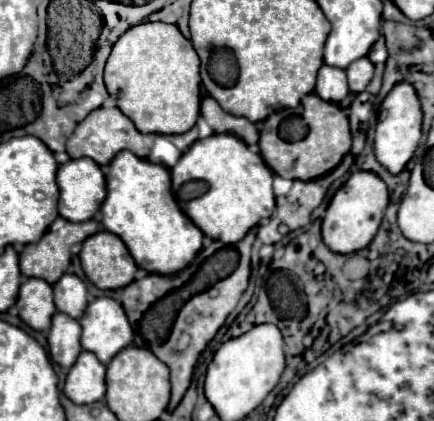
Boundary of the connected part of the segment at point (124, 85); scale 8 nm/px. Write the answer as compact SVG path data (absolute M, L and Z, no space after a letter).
M143 22L129 28L113 46L113 52L105 66L105 86L111 98L117 102L117 108L133 120L139 132L157 132L157 134L183 134L193 128L199 116L199 56L189 40L185 40L177 26L163 22Z

